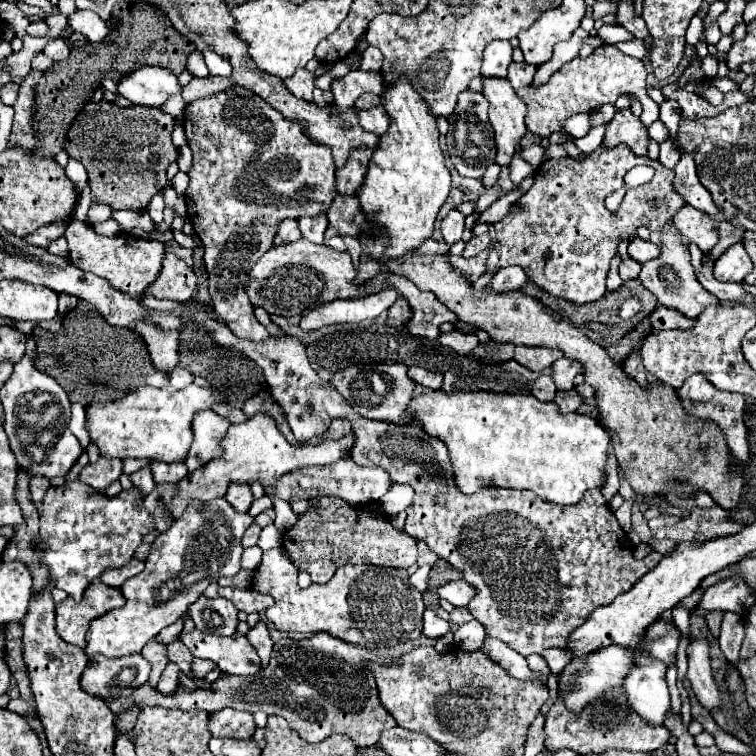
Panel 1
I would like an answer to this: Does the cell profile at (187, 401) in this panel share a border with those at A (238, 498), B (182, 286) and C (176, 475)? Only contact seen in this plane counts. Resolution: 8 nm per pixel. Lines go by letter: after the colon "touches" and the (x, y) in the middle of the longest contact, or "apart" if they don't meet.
A: apart
B: apart
C: touches (167, 462)

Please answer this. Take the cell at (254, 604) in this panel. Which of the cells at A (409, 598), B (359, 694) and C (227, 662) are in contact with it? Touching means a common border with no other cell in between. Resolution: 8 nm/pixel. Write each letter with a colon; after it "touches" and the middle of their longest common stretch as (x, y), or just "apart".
A: touches (266, 594)
B: apart
C: apart

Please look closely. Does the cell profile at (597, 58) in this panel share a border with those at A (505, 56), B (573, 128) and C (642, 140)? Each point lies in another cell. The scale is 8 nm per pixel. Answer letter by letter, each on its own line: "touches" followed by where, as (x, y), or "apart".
A: apart
B: touches (571, 116)
C: touches (643, 123)

